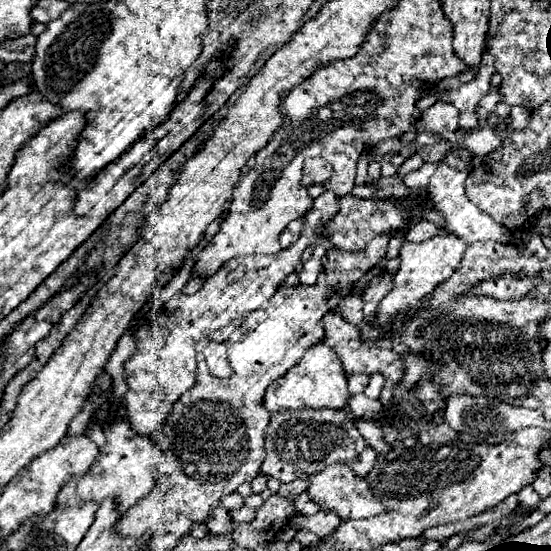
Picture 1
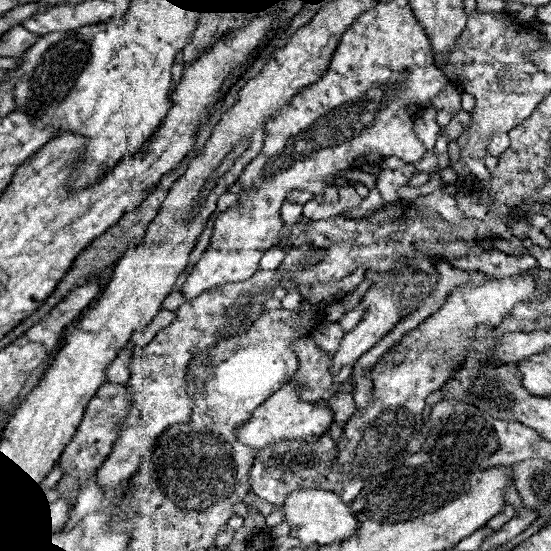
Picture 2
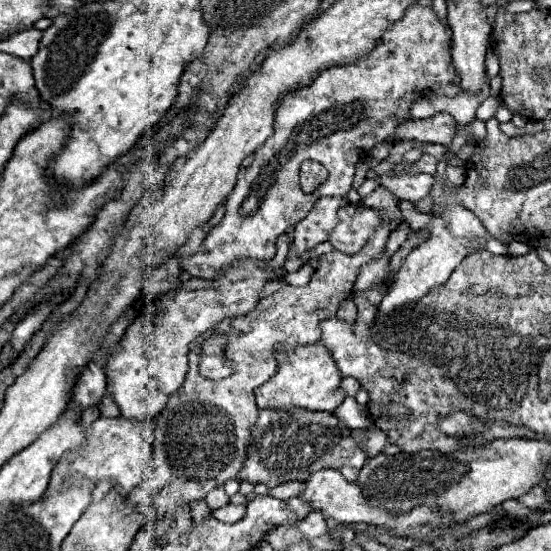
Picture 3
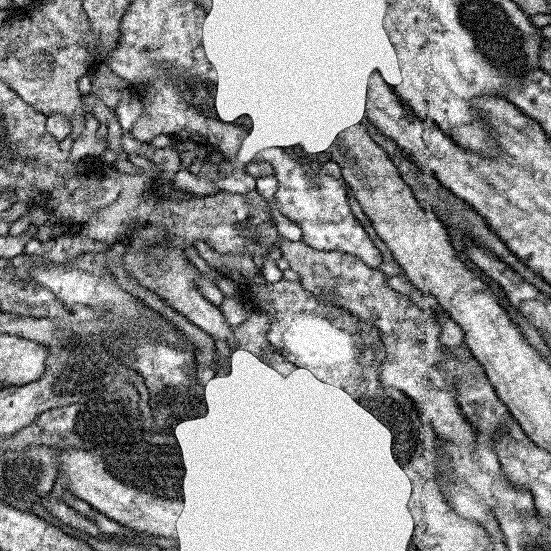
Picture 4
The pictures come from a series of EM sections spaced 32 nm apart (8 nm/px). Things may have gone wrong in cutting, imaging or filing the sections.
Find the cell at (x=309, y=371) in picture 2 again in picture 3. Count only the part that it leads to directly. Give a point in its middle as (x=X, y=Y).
(x=456, y=350)

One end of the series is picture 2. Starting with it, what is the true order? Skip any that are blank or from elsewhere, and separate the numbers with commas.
2, 4, 1, 3

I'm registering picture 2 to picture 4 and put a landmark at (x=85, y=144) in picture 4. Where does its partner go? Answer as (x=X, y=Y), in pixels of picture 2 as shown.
(x=470, y=161)

